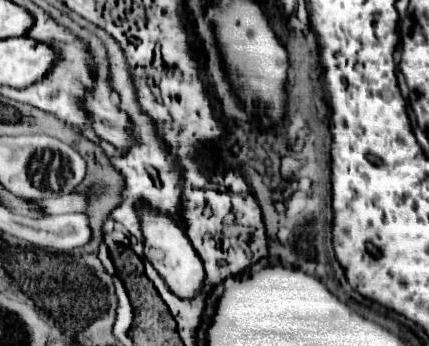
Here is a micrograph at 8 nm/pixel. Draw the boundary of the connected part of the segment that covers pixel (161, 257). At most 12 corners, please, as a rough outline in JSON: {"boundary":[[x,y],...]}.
{"boundary":[[137,205],[147,261],[175,295],[195,297],[205,271],[169,213]]}

